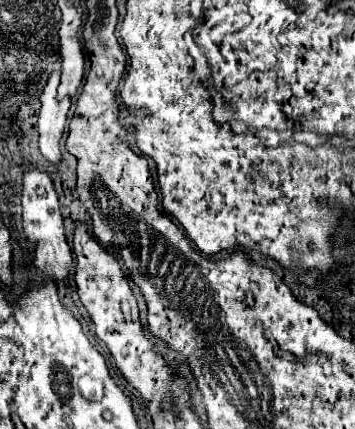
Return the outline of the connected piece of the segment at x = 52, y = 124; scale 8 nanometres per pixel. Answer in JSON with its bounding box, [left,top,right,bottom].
[38,64,70,162]

